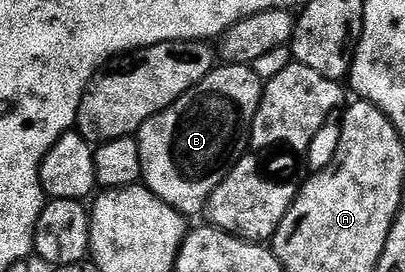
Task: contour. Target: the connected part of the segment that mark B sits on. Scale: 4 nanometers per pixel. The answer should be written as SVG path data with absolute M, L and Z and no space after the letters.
M218 65L167 108L166 119L154 117L154 123L144 121L145 127L166 127L166 131L170 131L166 155L170 155L170 171L174 171L182 183L190 183L190 187L205 184L206 191L202 191L202 195L210 195L219 187L247 146L263 86L264 80L255 73L253 66Z

